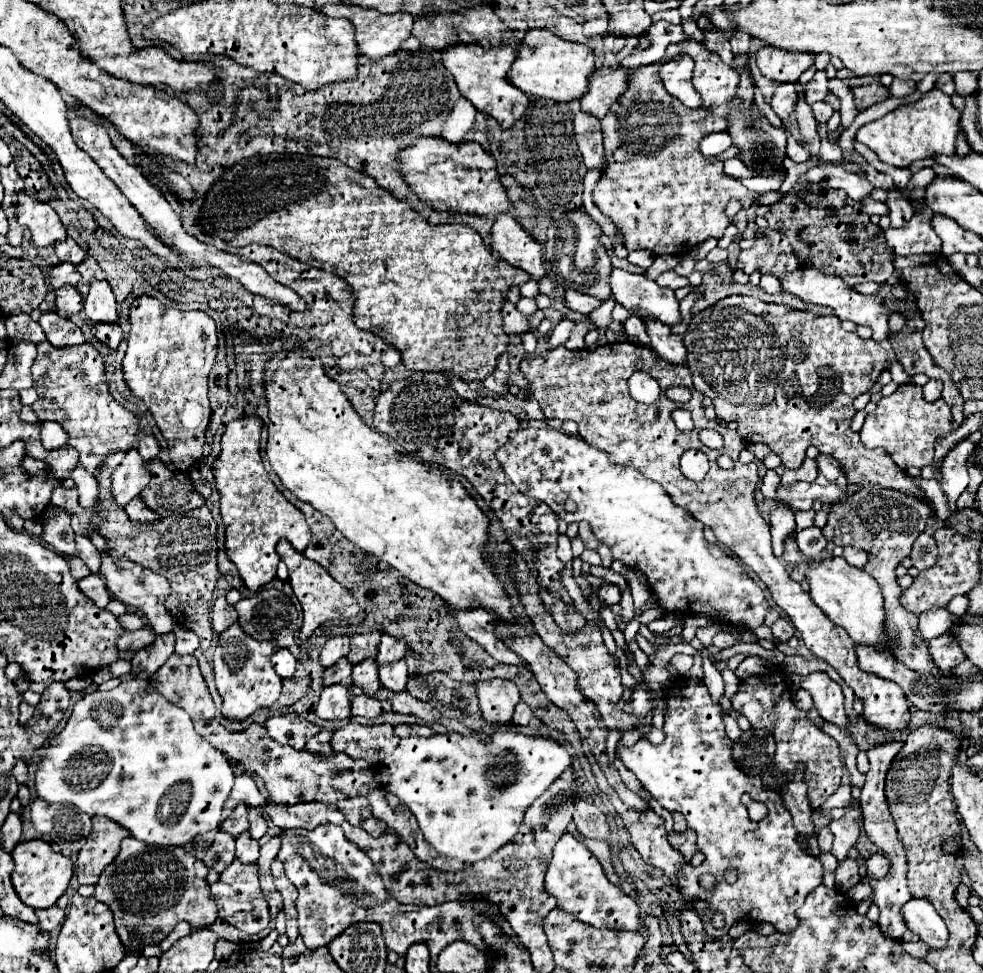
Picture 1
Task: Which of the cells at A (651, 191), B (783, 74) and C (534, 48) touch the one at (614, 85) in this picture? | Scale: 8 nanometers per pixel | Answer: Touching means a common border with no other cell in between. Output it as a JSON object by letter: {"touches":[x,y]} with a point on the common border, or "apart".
{"A":{"touches":[619,95]},"B":"apart","C":{"touches":[588,88]}}

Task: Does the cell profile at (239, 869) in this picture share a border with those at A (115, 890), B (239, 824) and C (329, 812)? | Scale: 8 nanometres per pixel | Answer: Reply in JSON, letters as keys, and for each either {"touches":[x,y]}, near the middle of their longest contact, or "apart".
{"A":{"touches":[213,900]},"B":"apart","C":"apart"}

